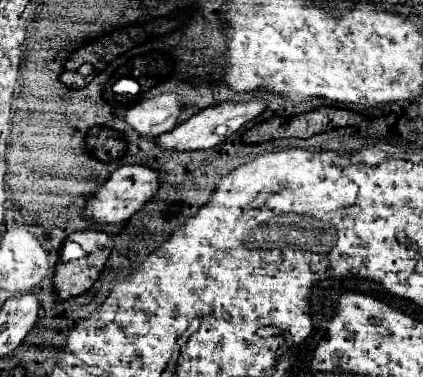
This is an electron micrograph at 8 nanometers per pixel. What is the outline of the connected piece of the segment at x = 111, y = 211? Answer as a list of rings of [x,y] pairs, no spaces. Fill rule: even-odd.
[[[123,165],[107,179],[101,189],[97,189],[95,197],[87,203],[83,213],[95,223],[123,223],[157,195],[157,191],[161,189],[161,179],[161,169],[153,169],[149,165]]]

